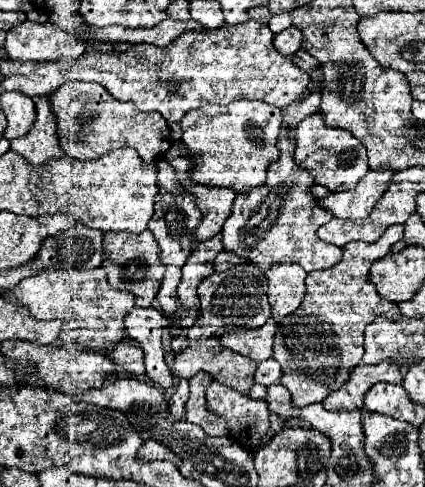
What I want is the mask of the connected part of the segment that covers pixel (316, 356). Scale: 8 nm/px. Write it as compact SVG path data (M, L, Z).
M394 224L388 226L386 232L380 236L380 240L376 240L374 244L364 244L364 242L350 242L346 244L344 250L344 258L334 264L328 270L322 272L314 272L308 274L306 278L306 286L308 292L302 300L302 304L298 306L298 310L294 314L300 316L300 322L296 324L286 324L286 318L278 324L276 336L274 336L274 360L280 362L282 366L282 380L280 384L288 388L290 396L292 396L292 406L308 406L314 402L322 402L330 392L338 390L350 376L350 370L354 366L360 364L362 354L364 354L364 328L376 318L376 316L384 316L396 320L400 316L400 310L394 302L382 298L376 290L376 286L370 282L370 266L384 258L390 252L390 246L398 240L402 240L404 236L404 224Z

